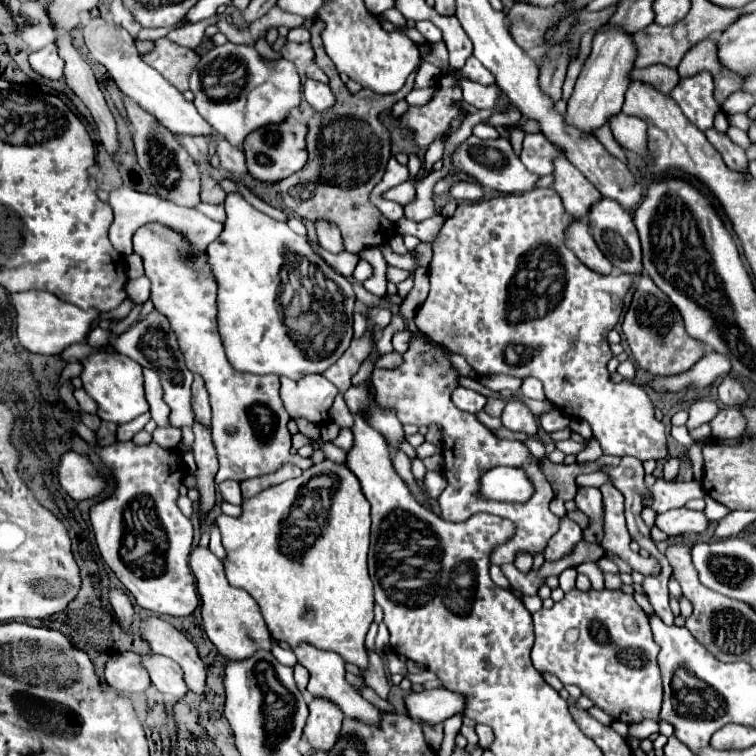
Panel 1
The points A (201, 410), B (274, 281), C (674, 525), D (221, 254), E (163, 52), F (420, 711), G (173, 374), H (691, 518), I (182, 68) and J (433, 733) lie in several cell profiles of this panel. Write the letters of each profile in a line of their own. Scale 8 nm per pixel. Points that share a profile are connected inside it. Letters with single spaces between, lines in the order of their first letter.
A
B D
C H
E I
F
G
J

